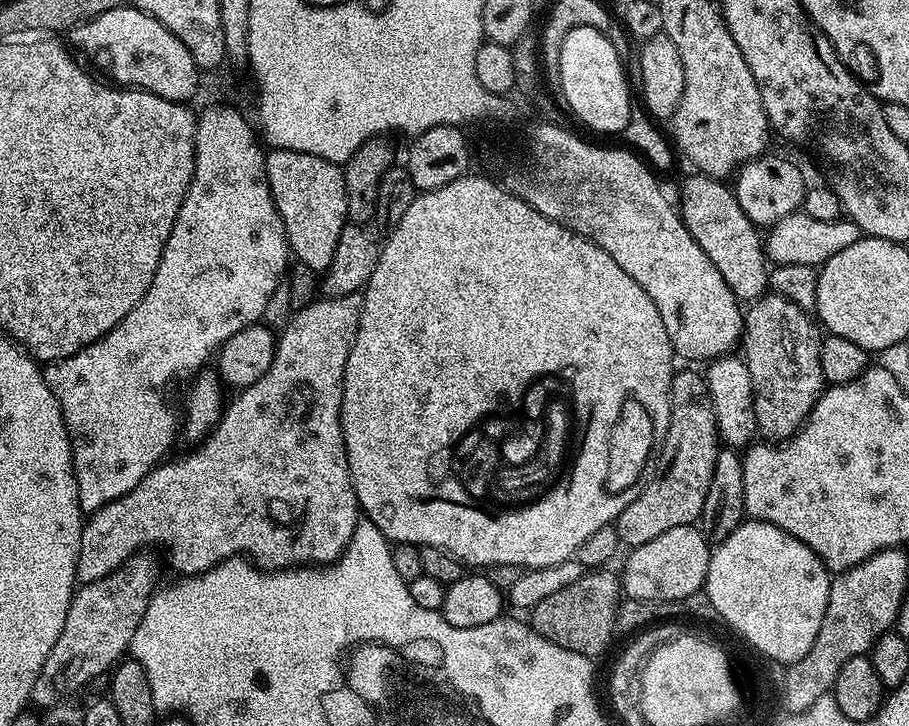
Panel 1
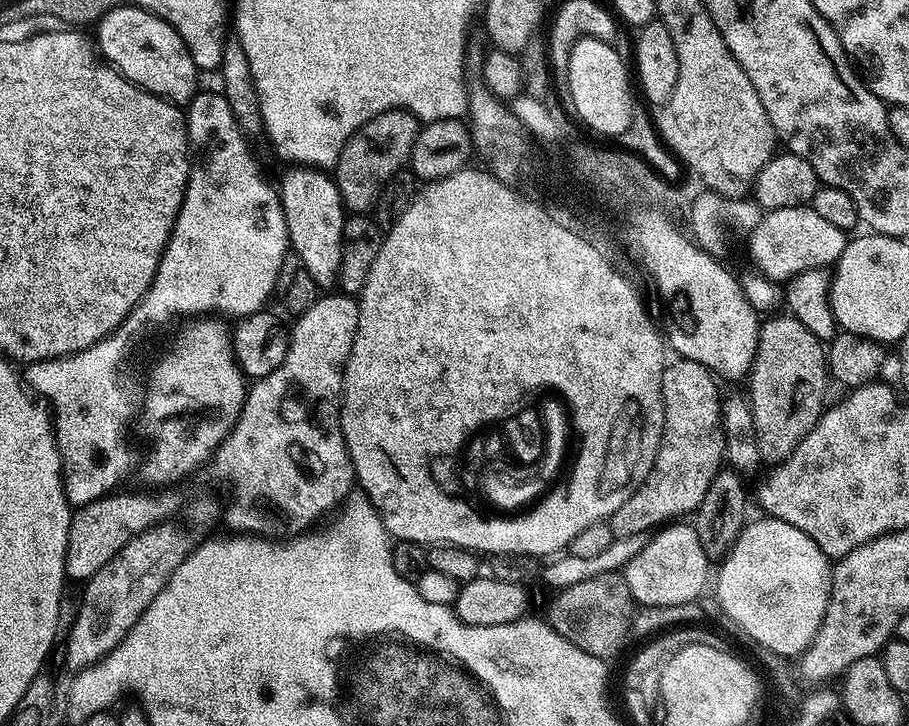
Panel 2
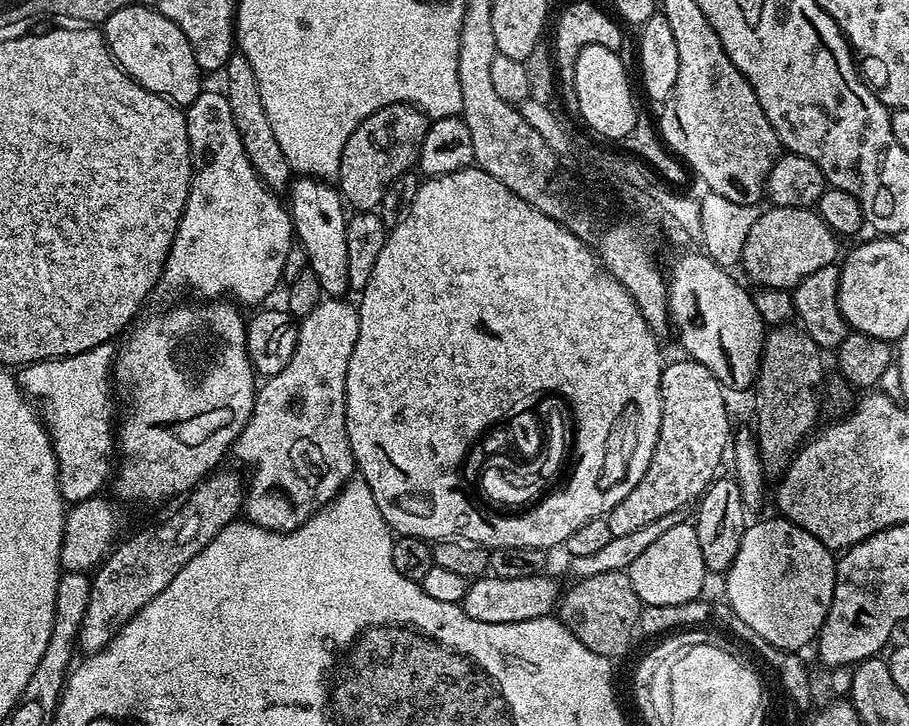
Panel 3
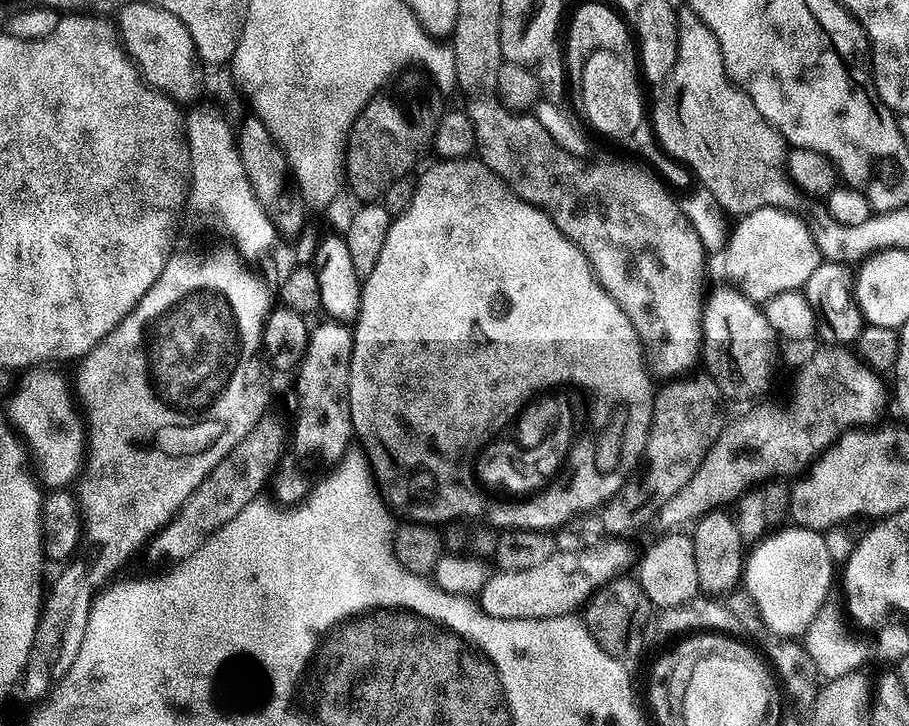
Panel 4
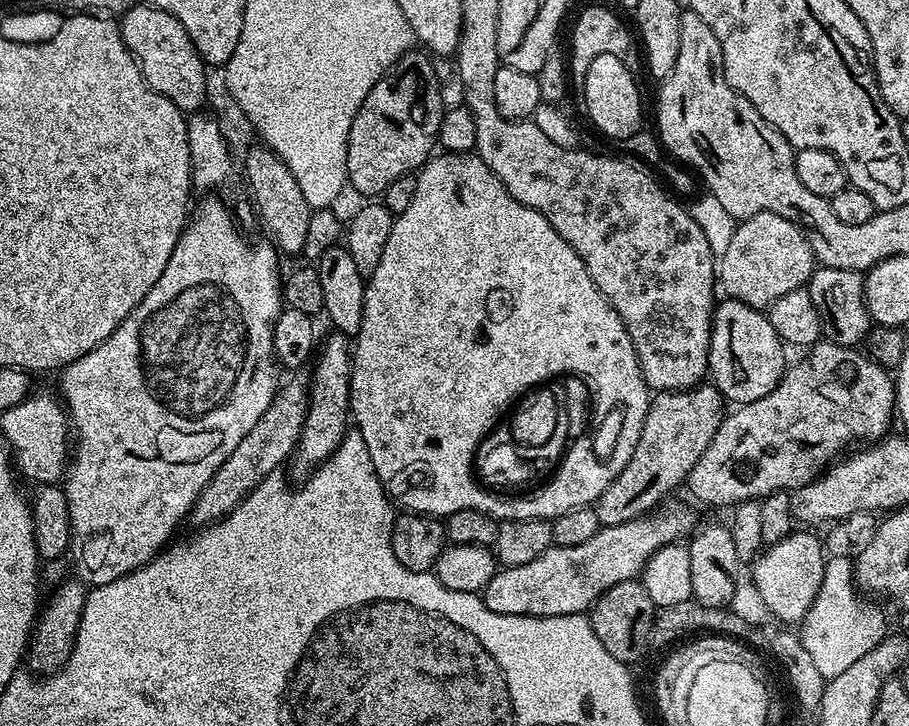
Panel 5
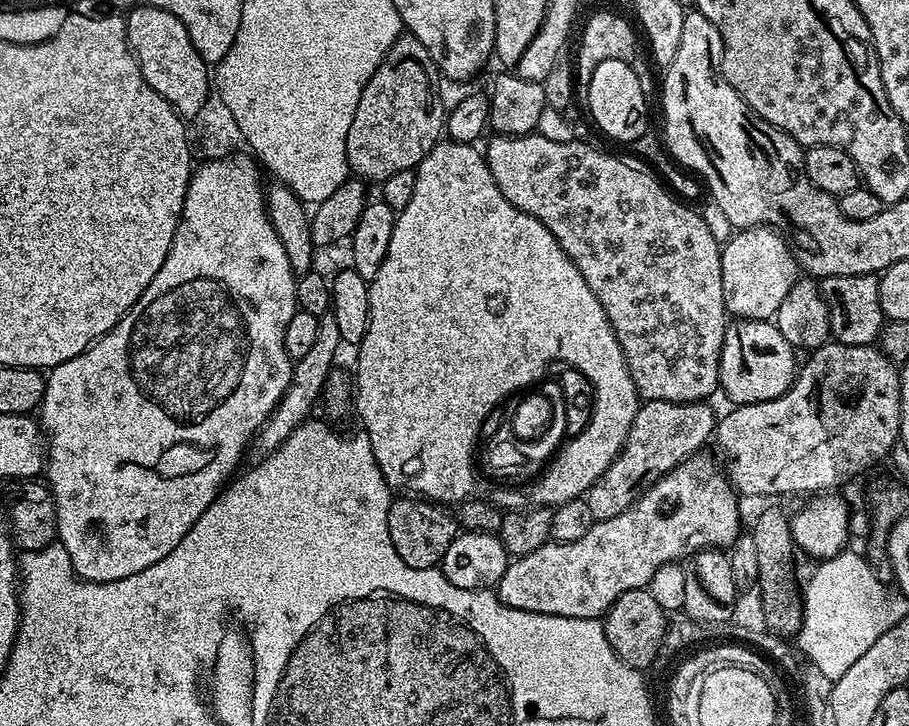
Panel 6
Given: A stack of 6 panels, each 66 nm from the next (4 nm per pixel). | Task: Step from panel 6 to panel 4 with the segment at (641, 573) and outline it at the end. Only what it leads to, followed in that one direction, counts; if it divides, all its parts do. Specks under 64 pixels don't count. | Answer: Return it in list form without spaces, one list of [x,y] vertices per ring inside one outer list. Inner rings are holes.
[[[601,546],[585,552],[556,551],[546,562],[530,570],[493,571],[478,594],[478,607],[490,618],[558,618],[573,615],[606,581],[621,575],[624,552]]]

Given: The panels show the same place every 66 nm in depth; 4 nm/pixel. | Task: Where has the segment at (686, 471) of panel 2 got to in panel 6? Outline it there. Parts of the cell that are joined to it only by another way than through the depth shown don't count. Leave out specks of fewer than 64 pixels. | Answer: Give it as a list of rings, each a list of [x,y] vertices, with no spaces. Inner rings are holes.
[[[644,400],[630,426],[630,434],[612,465],[590,486],[586,499],[593,521],[614,518],[622,514],[652,484],[672,472],[683,460],[697,455],[707,440],[713,439],[718,423],[717,413],[712,413],[708,402],[666,402]]]

